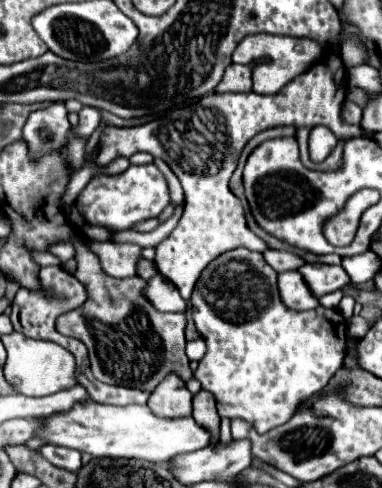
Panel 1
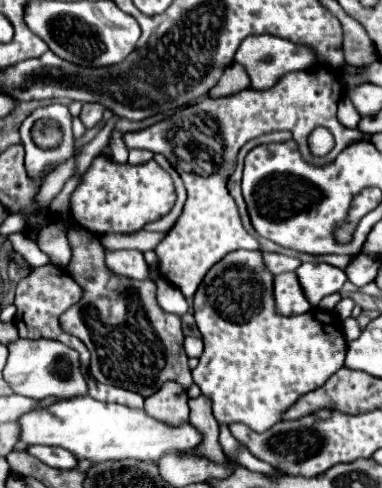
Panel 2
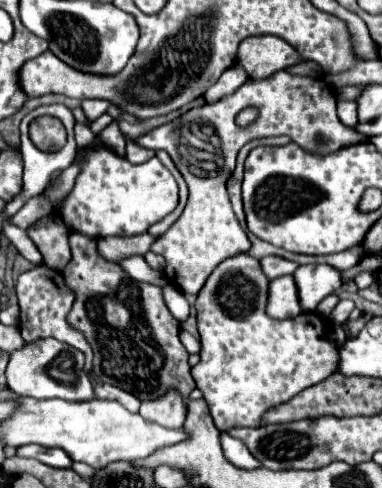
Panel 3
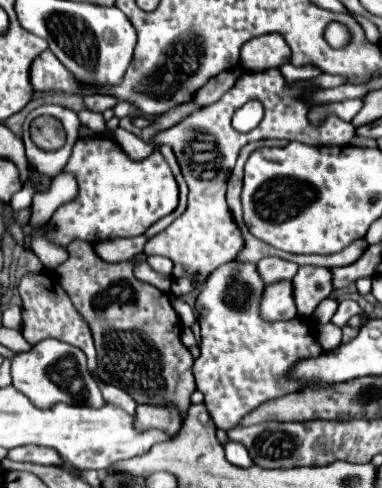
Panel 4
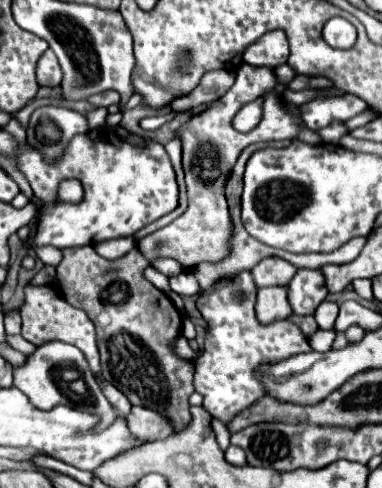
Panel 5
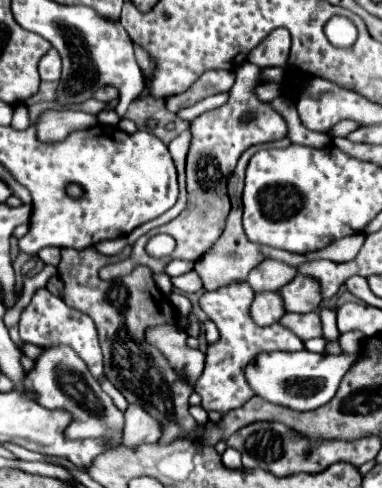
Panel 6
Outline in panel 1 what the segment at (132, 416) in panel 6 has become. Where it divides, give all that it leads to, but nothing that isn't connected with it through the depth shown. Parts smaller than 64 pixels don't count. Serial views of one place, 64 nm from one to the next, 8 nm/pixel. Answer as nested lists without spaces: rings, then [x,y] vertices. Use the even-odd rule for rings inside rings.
[[[166,376],[148,398],[148,408],[160,418],[184,418],[192,414],[192,394],[178,376]]]

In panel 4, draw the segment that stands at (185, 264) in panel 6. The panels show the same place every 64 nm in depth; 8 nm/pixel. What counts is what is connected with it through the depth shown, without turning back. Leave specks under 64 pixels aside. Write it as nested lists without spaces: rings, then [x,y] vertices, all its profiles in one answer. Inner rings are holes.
[[[148,256],[146,262],[148,262],[156,272],[166,274],[166,276],[170,276],[170,272],[172,272],[172,268],[174,268],[172,260],[170,260],[170,258],[164,258],[164,256]]]

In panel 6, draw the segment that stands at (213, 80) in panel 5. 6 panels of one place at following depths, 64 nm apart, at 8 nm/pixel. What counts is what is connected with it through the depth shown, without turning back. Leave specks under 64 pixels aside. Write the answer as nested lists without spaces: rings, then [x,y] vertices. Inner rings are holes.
[[[208,70],[204,72],[188,92],[182,92],[180,96],[170,96],[166,100],[166,108],[170,112],[178,112],[186,106],[194,106],[196,102],[204,100],[206,96],[218,94],[218,92],[228,92],[234,84],[234,72],[224,72],[224,70]]]

